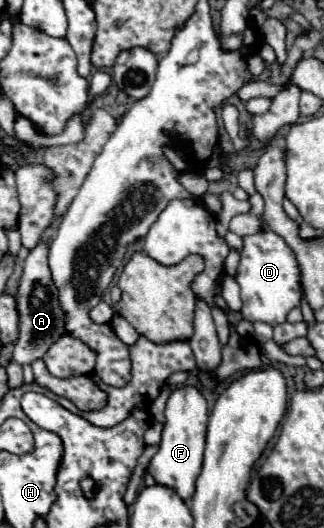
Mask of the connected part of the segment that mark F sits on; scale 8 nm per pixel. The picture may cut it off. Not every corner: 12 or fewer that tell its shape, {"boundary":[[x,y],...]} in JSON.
{"boundary":[[194,385],[170,393],[156,483],[194,495],[208,423]]}

